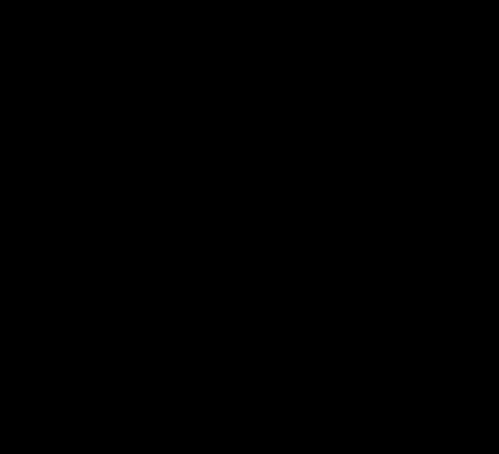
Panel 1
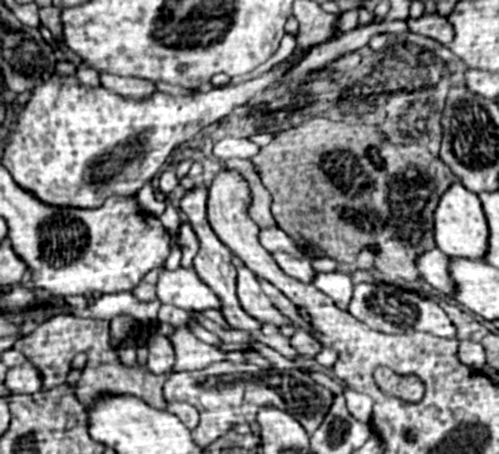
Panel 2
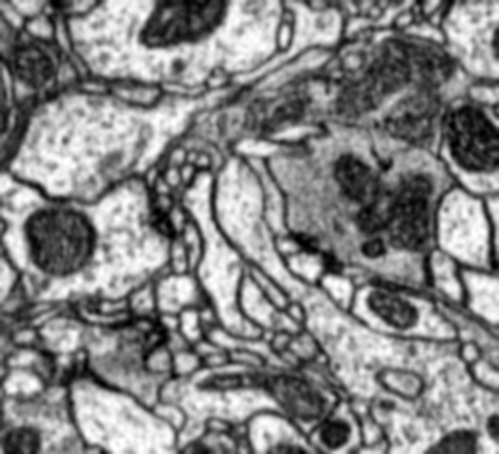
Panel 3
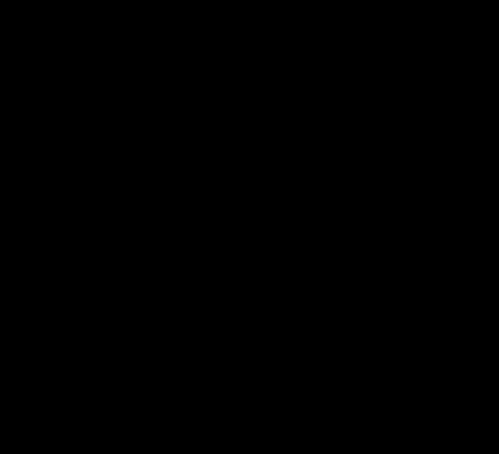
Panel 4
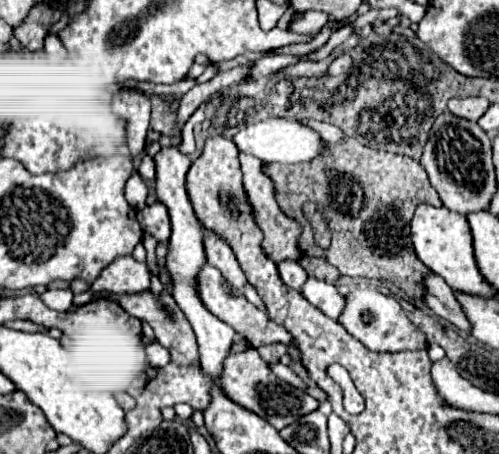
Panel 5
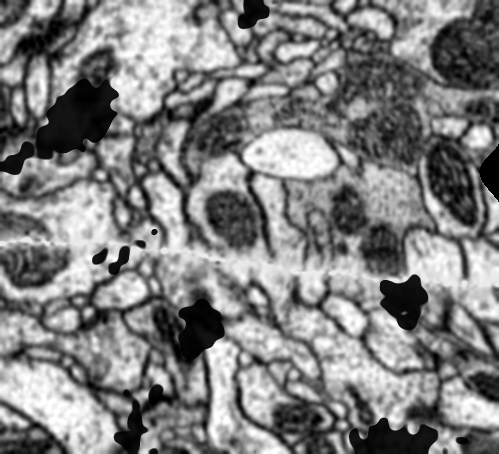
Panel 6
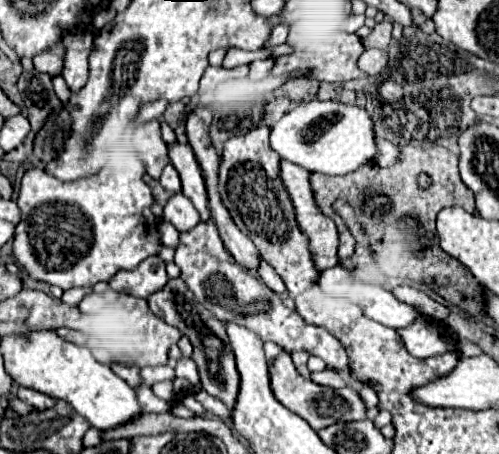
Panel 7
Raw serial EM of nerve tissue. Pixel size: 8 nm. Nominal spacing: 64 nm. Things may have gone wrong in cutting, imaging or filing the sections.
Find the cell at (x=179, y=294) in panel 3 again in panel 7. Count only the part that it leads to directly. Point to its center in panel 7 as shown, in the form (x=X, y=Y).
(x=151, y=275)

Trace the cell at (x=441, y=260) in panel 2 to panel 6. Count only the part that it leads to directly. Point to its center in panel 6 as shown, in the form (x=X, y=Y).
(x=461, y=324)

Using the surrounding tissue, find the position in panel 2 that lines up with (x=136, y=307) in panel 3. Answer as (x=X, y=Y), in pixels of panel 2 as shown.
(x=135, y=299)

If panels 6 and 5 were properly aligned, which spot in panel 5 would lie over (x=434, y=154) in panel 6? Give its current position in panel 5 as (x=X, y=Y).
(x=449, y=137)

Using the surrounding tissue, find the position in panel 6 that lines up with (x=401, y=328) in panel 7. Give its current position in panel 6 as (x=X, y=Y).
(x=381, y=346)

